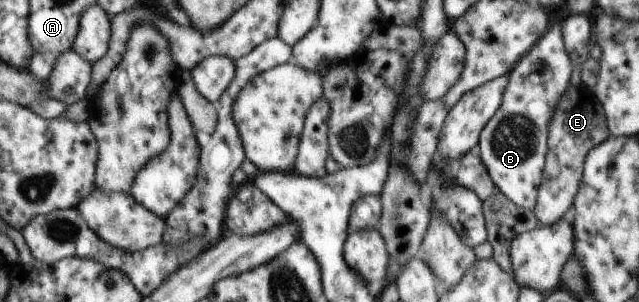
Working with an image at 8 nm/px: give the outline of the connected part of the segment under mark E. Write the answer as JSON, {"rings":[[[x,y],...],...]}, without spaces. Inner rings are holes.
{"rings":[[[582,83],[576,89],[568,87],[554,112],[553,120],[549,123],[545,168],[537,204],[533,209],[540,225],[554,225],[563,219],[564,213],[572,207],[578,193],[585,157],[594,146],[608,139],[610,135],[606,114],[599,99],[595,97],[595,90],[584,87]]]}

